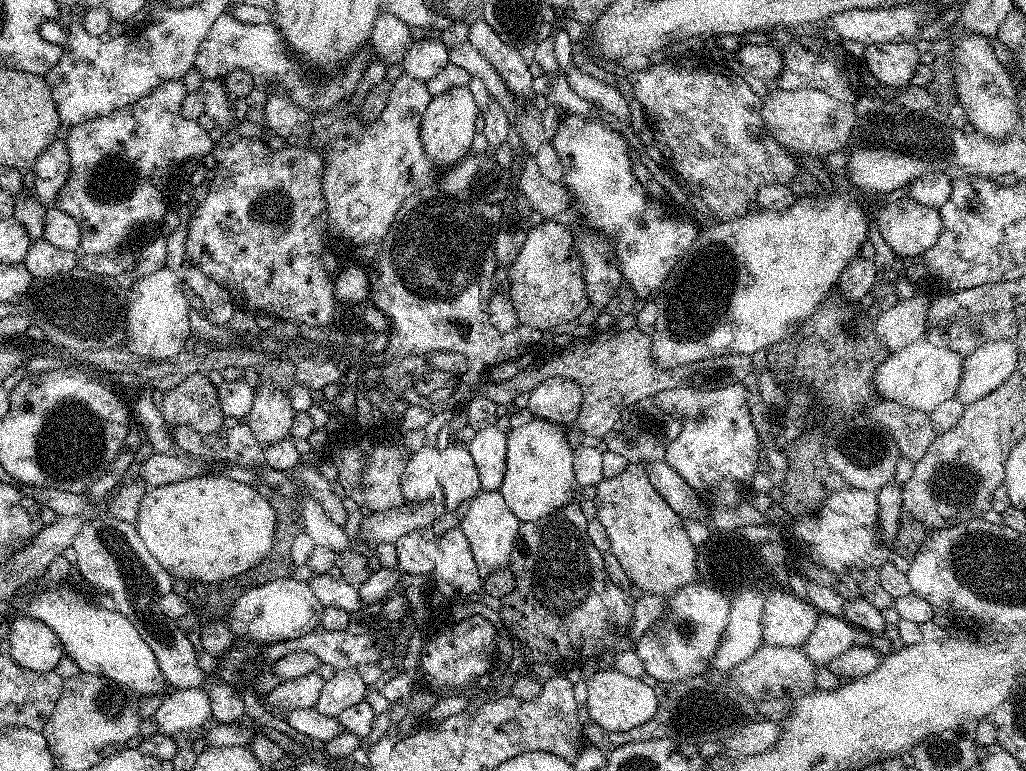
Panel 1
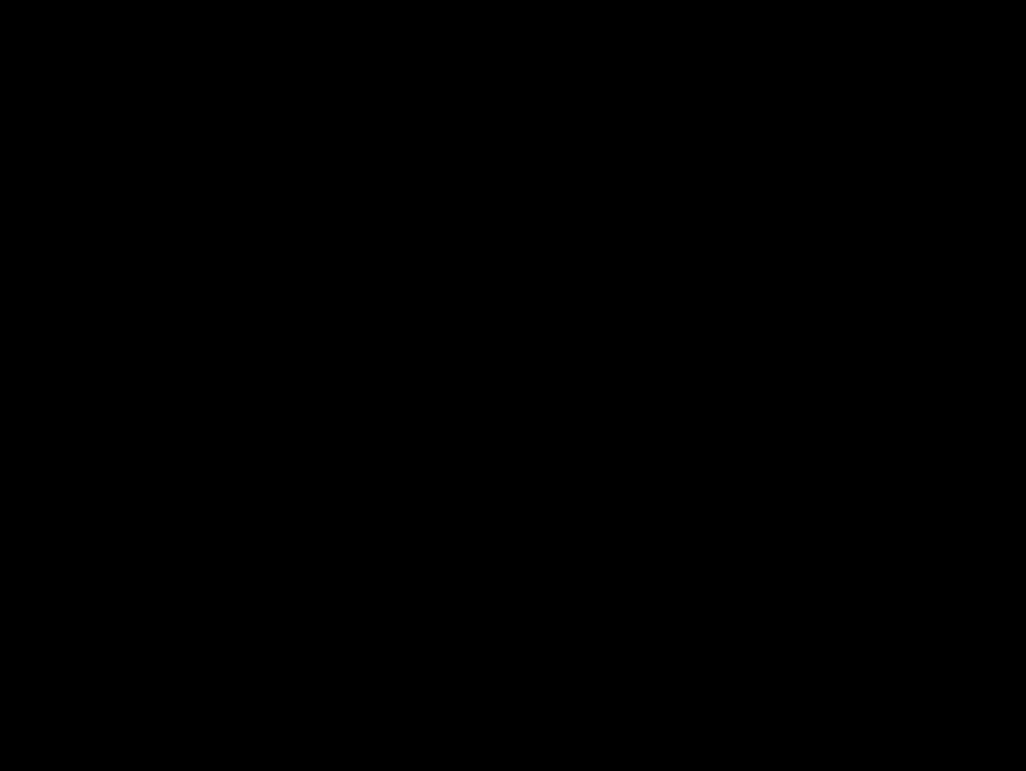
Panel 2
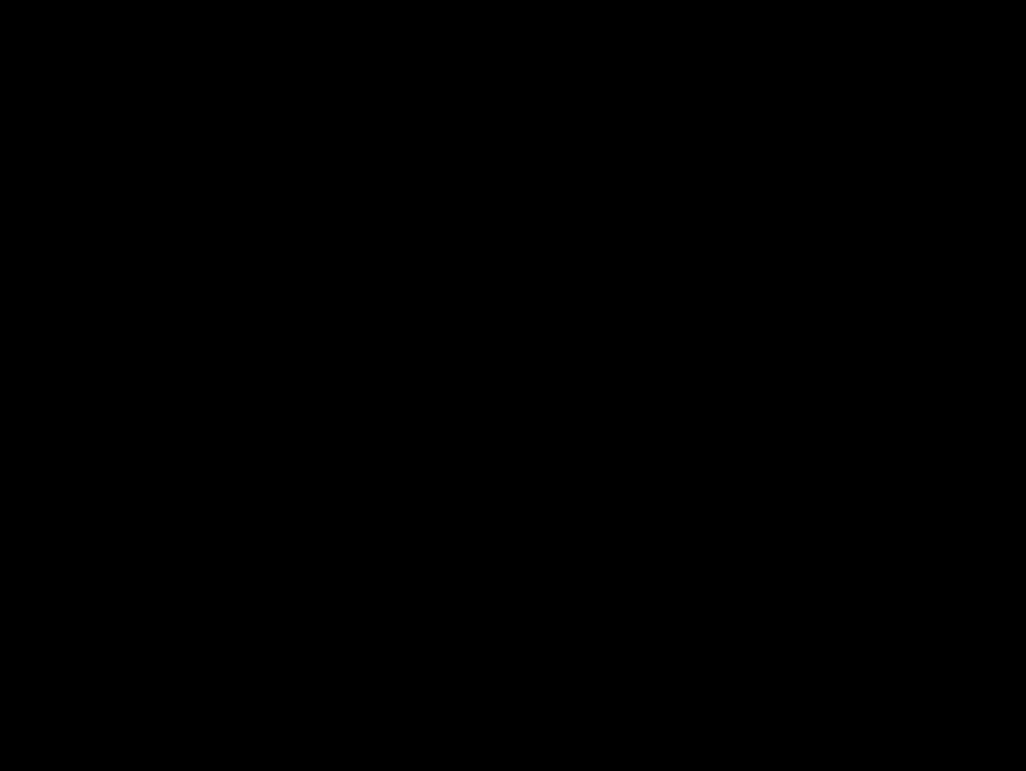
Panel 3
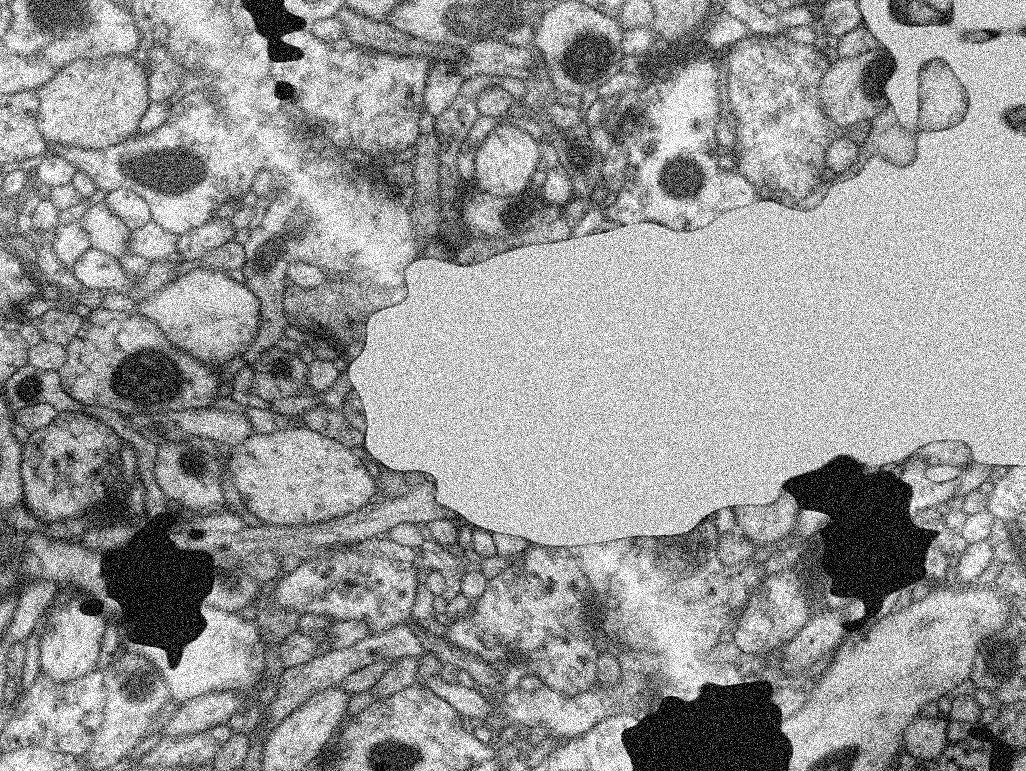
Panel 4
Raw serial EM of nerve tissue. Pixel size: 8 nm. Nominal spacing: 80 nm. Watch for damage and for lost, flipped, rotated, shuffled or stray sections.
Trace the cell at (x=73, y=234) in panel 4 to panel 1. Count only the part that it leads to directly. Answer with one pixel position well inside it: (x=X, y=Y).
(x=9, y=242)

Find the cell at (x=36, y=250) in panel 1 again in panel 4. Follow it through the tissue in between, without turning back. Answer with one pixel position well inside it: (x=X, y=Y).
(x=152, y=242)

